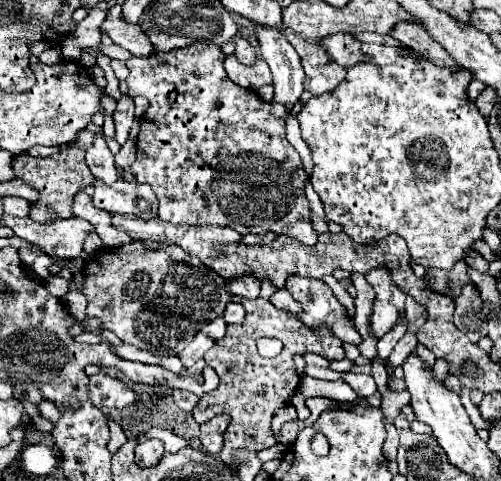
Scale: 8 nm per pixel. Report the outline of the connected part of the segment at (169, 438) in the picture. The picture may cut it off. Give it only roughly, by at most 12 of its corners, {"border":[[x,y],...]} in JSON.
{"border":[[151,428],[147,438],[163,441],[165,452],[177,453],[188,446],[182,437],[162,428]]}

